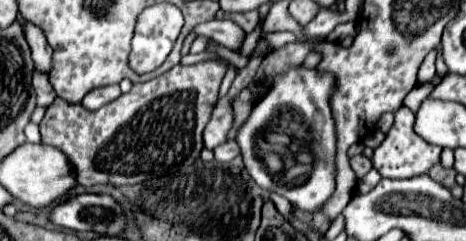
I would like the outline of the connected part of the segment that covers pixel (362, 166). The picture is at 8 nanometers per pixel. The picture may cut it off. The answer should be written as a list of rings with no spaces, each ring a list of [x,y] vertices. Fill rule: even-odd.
[[[359,154],[359,156],[353,156],[351,160],[349,160],[349,164],[351,164],[351,168],[353,168],[353,172],[357,174],[357,178],[363,178],[371,168],[373,168],[373,164],[371,164],[371,160],[369,158],[365,158],[363,154]]]

